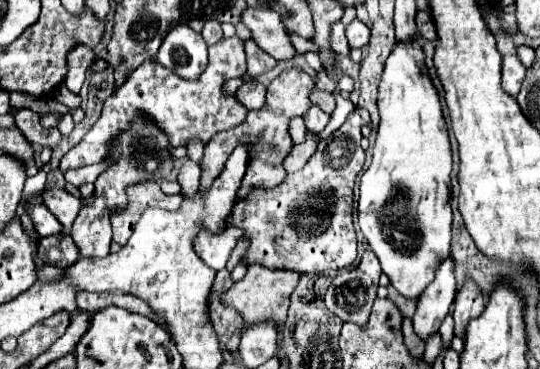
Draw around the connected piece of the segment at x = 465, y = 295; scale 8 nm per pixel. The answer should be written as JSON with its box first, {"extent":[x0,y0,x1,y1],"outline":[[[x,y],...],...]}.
{"extent":[453,278,485,336],"outline":[[[467,278],[465,284],[457,290],[455,294],[455,310],[453,310],[453,320],[455,320],[455,336],[465,336],[465,328],[467,322],[471,318],[481,316],[481,312],[485,310],[485,296],[479,290],[479,286],[475,286],[473,278]]]}

